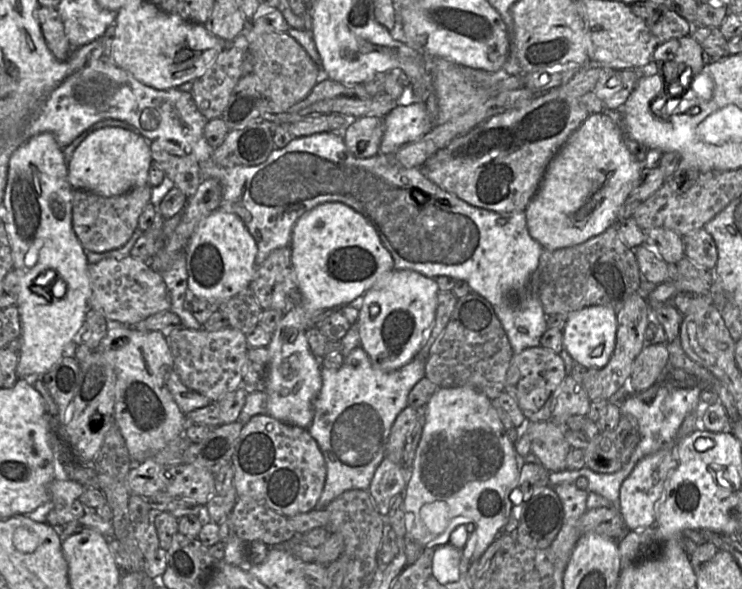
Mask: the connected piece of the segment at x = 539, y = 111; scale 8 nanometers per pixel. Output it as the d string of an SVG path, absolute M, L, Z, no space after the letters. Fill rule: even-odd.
M550 89L537 94L528 104L496 114L454 139L421 167L422 172L440 188L475 207L497 213L523 211L537 192L554 155L588 115L589 112L577 98L566 94L562 89Z

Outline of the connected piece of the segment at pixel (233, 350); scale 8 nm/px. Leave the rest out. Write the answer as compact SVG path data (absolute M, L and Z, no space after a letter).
M201 326L201 329L198 330L183 327L172 332L167 337L167 341L173 356L173 370L178 374L180 381L187 388L206 396L211 402L217 402L225 394L242 386L249 347L246 335L241 331L232 329L231 327L218 331L207 331L204 329L204 326Z

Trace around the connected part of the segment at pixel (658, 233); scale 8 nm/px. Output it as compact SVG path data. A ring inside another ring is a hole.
M655 227L645 231L645 245L655 250L667 263L677 264L684 255L683 236L663 227Z

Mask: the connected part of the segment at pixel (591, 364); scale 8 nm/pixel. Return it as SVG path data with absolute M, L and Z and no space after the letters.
M589 306L568 316L563 334L563 347L573 360L587 369L601 369L609 362L615 349L616 311L608 306Z

